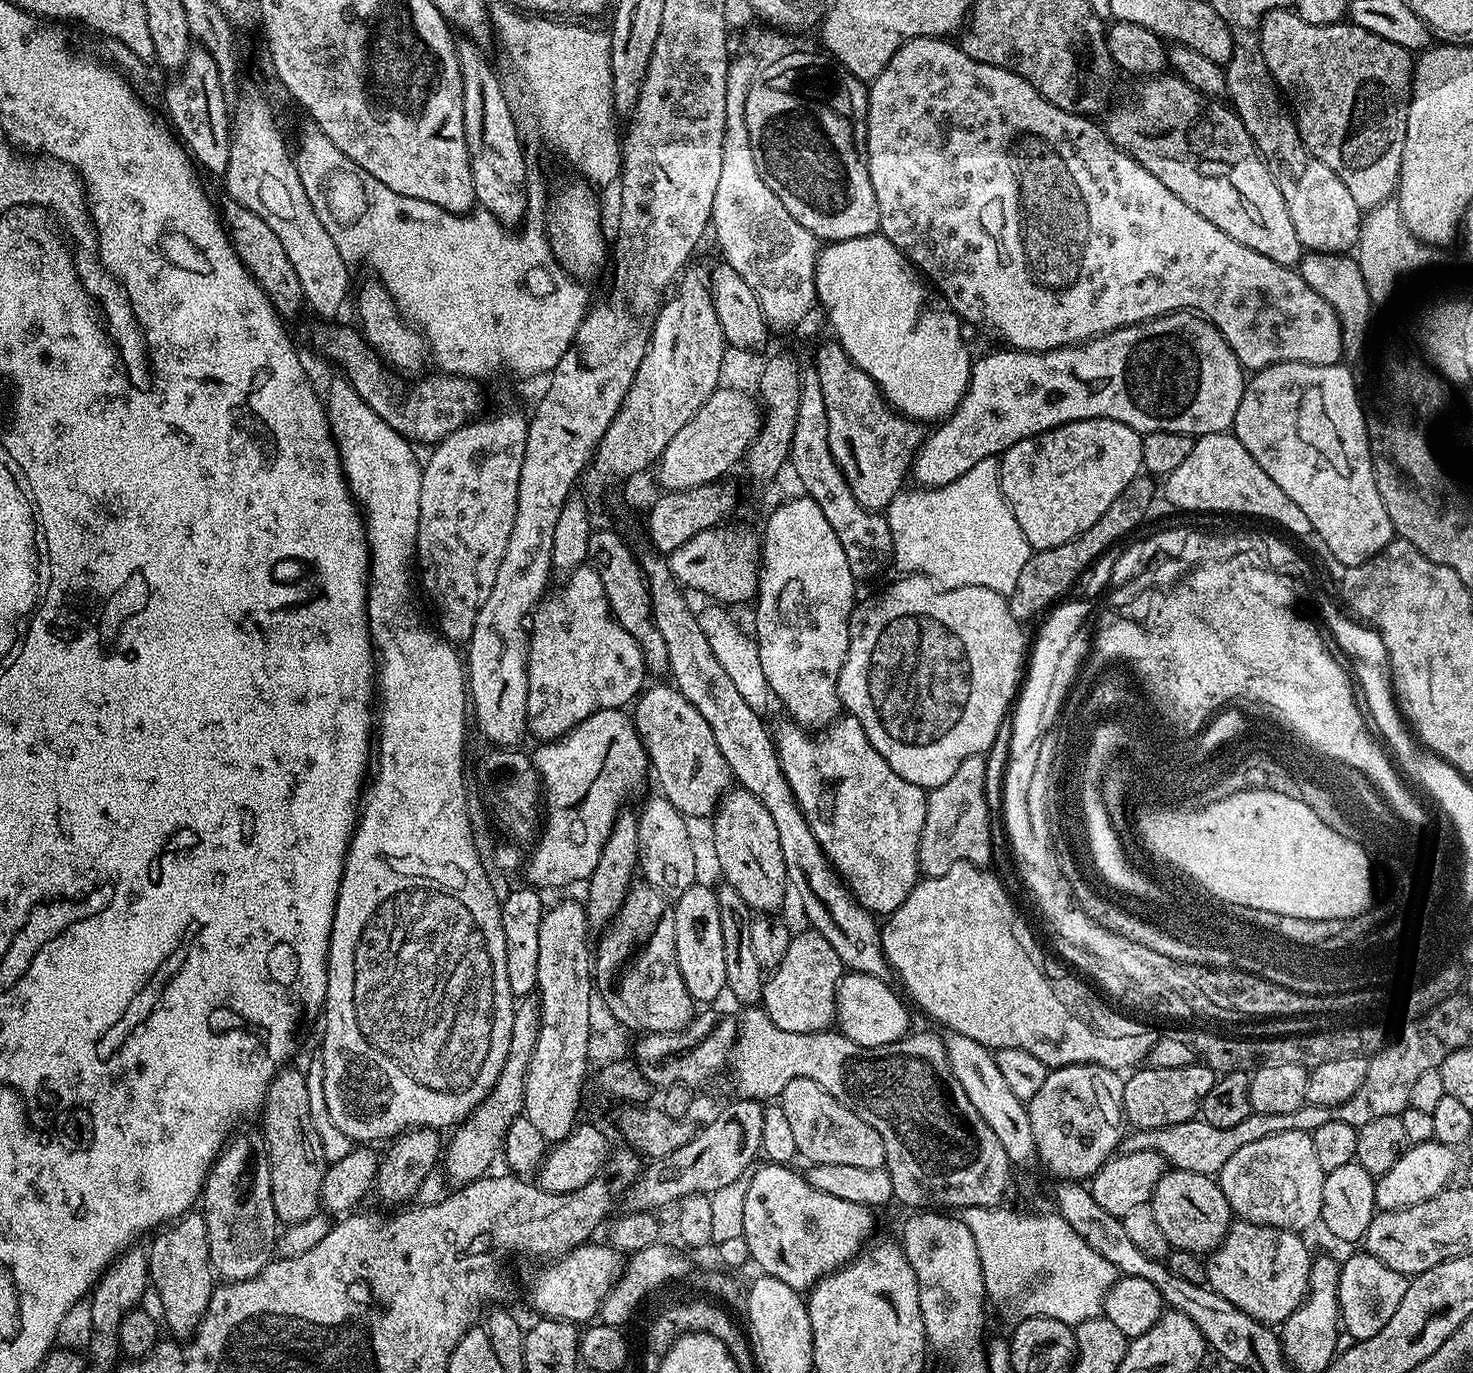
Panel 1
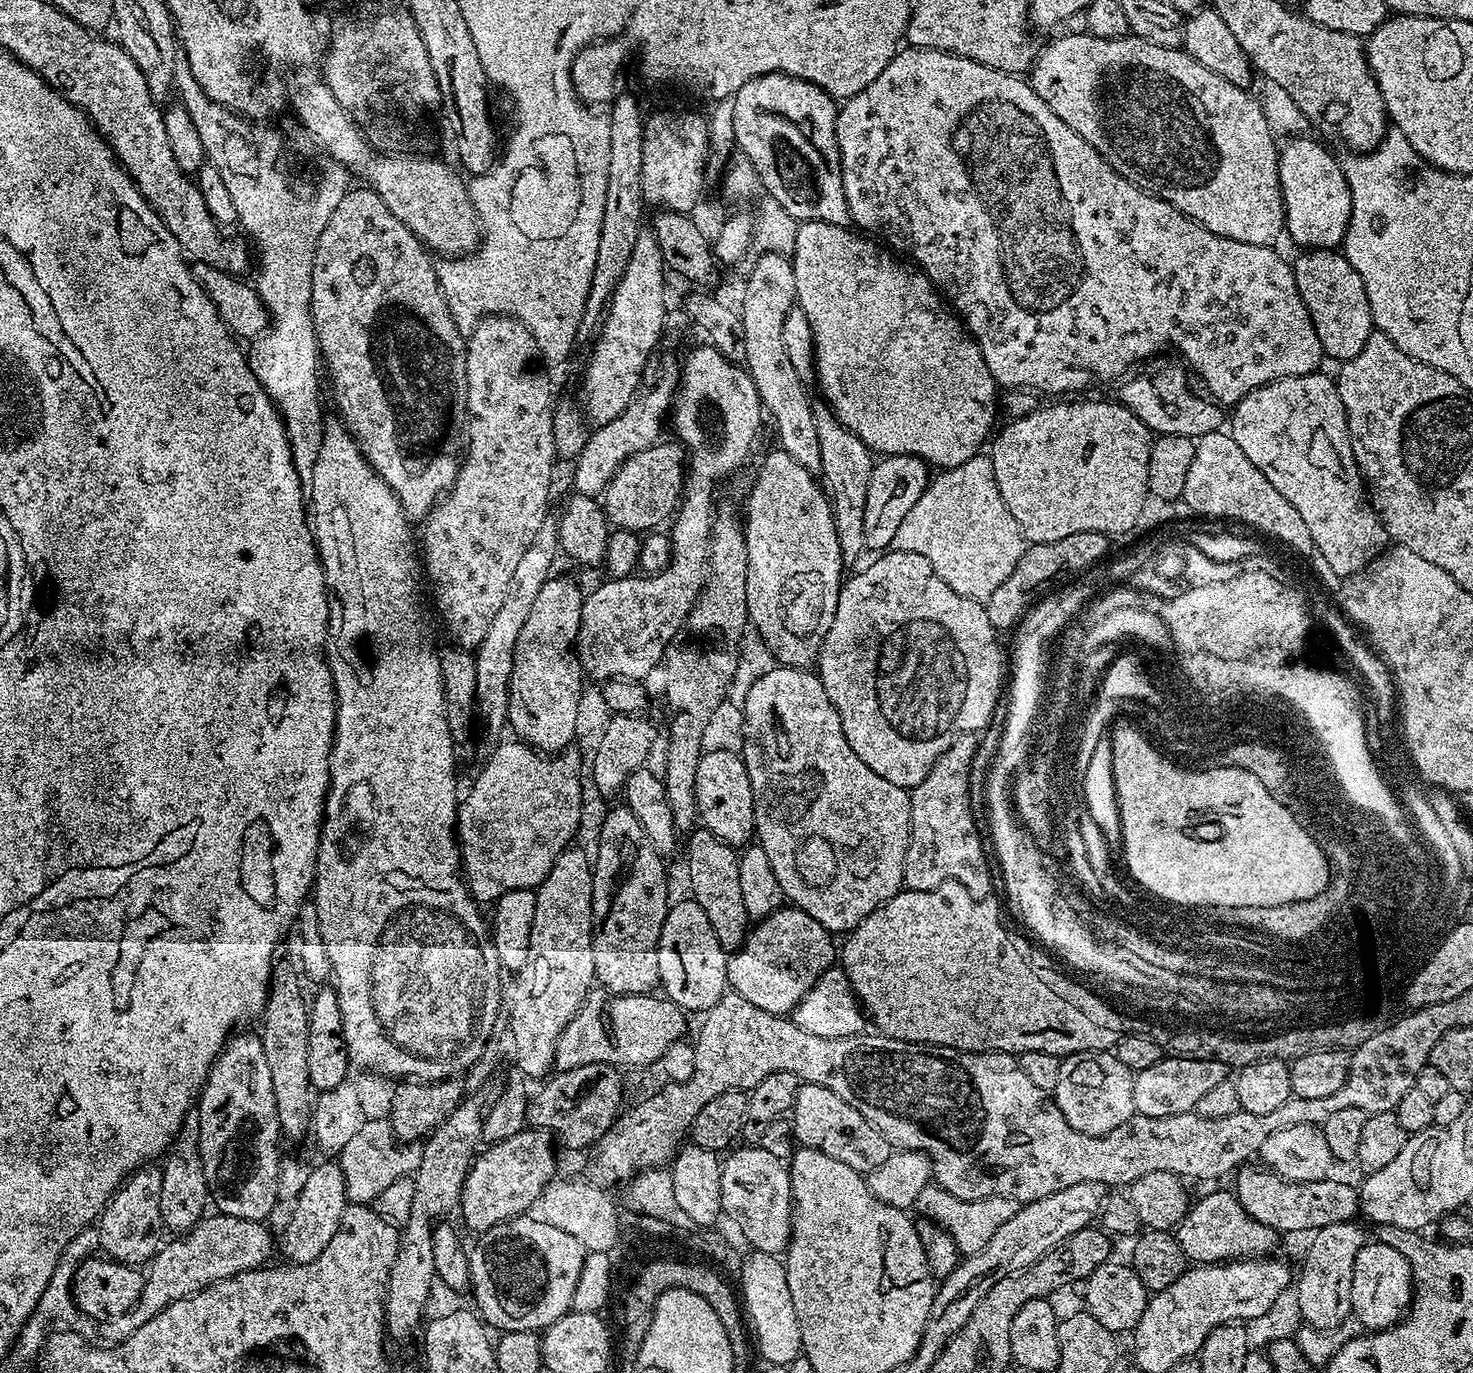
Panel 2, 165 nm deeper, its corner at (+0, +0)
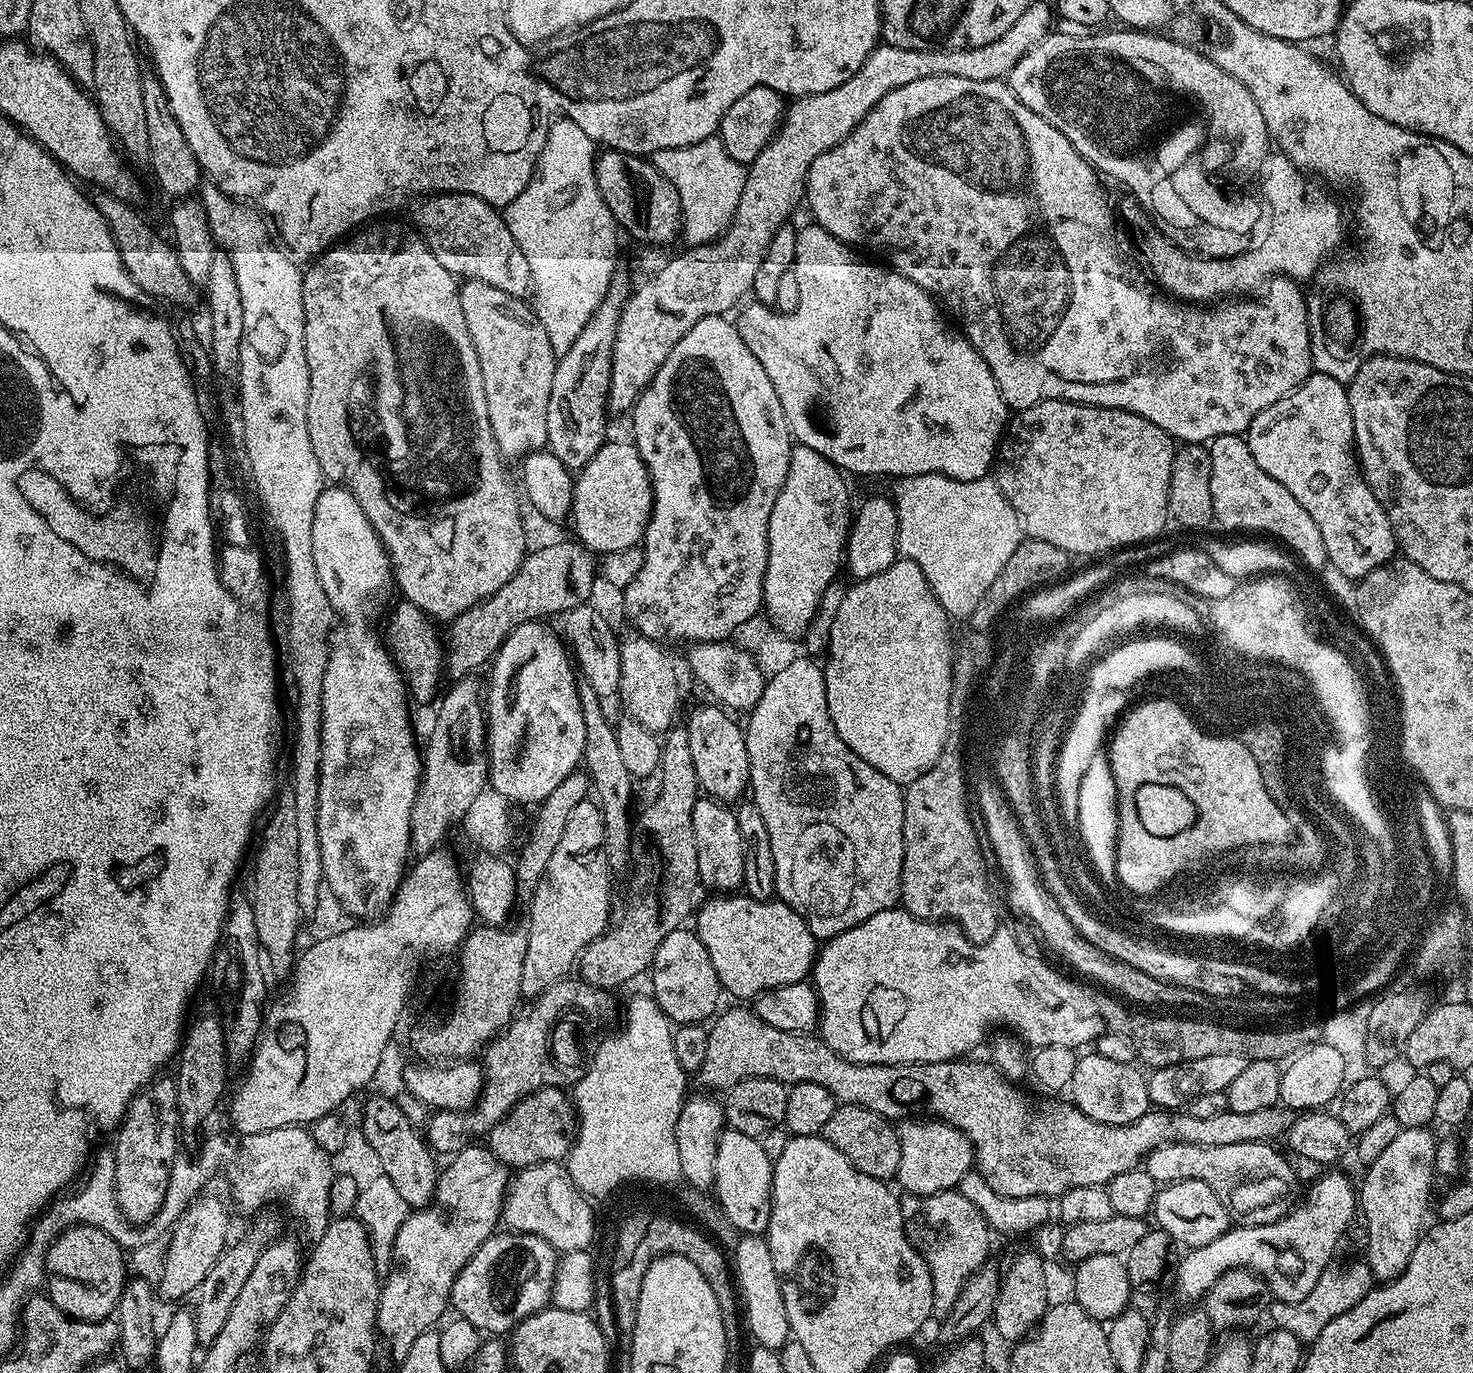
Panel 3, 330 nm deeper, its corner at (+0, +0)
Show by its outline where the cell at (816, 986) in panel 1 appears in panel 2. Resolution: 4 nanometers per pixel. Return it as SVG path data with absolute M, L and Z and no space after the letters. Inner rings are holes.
M777 908L771 916L763 917L751 929L739 950L728 957L728 982L737 996L754 1002L775 1016L788 1016L796 1004L814 986L827 968L833 967L838 948L832 945L833 933L827 932L810 914L801 908Z

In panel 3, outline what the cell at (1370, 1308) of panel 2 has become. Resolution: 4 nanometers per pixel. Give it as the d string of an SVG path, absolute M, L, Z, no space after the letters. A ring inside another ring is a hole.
M1431 1127L1401 1128L1389 1148L1367 1165L1368 1173L1358 1184L1358 1208L1368 1231L1366 1259L1377 1281L1387 1282L1403 1274L1425 1231L1424 1215L1430 1212L1428 1191L1432 1188L1438 1143L1432 1131Z

